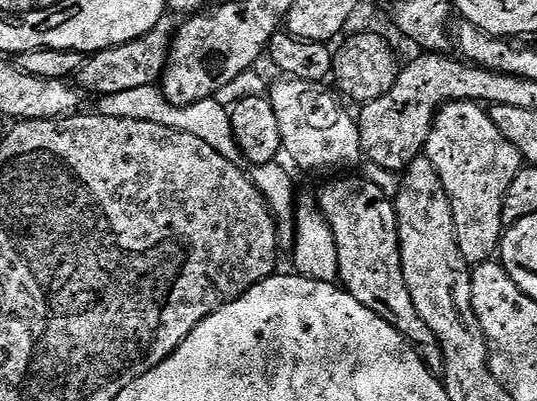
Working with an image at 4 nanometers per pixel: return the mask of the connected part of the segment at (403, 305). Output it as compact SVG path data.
M367 177L360 179L334 179L322 187L322 192L317 192L316 202L318 210L328 221L332 229L332 237L336 241L336 257L340 261L338 278L341 286L349 295L356 297L360 305L372 309L376 317L384 317L392 329L404 336L413 345L423 365L436 376L441 376L444 369L442 350L436 341L436 333L424 325L424 321L416 313L416 305L412 305L412 297L408 293L408 285L404 285L404 269L400 261L400 241L398 240L398 218L394 208L394 200L378 184L374 184Z

